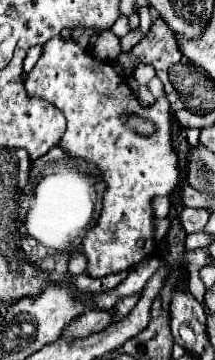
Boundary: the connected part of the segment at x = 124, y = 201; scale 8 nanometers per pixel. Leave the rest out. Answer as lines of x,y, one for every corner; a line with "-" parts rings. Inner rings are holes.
60,36
44,44
40,60
26,78
26,90
30,96
46,98
62,110
68,128
60,146
72,158
94,162
108,184
100,218
82,240
88,258
86,276
102,278
130,270
150,258
156,250
152,200
156,196
168,196
180,182
178,156
170,148
170,108
166,98
160,96
154,106
144,108
124,78
114,72
112,64
110,70
102,70
100,60
96,60
92,52
78,50
78,44
62,40
-
128,114
154,122
154,134
144,136
126,126

